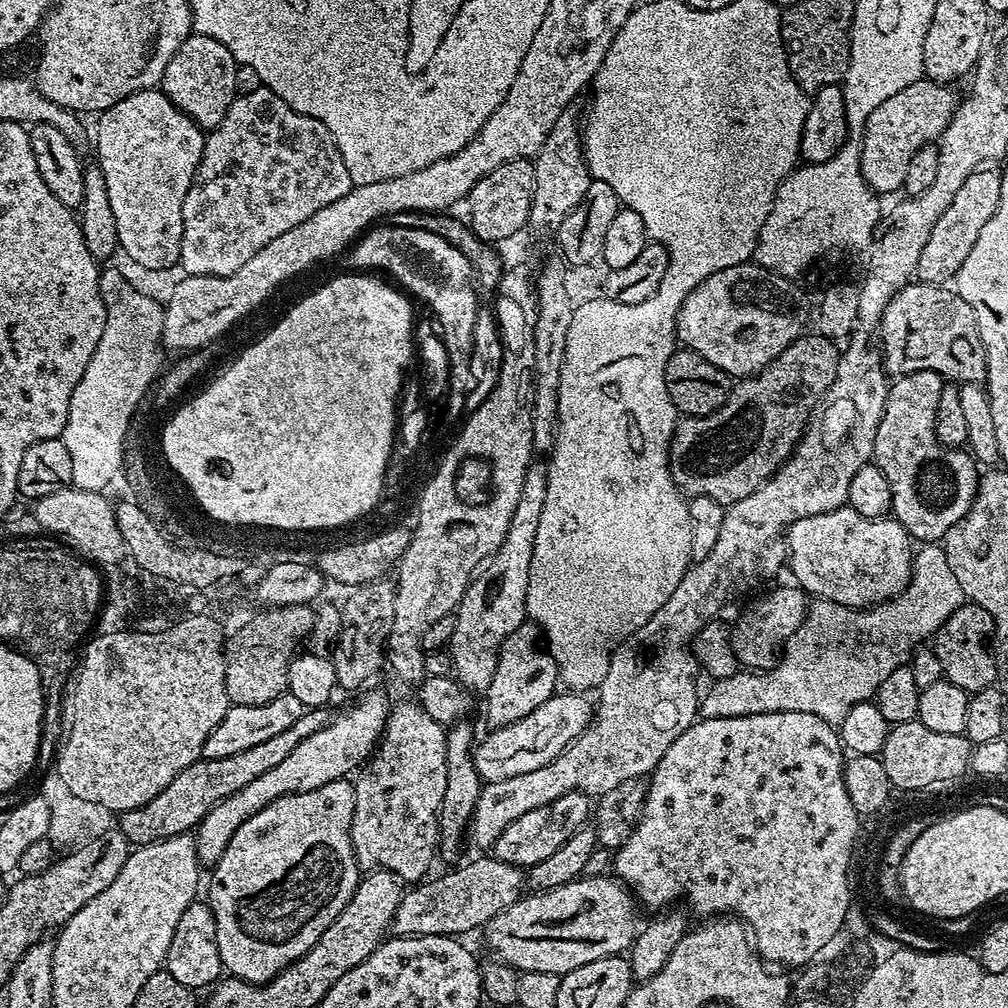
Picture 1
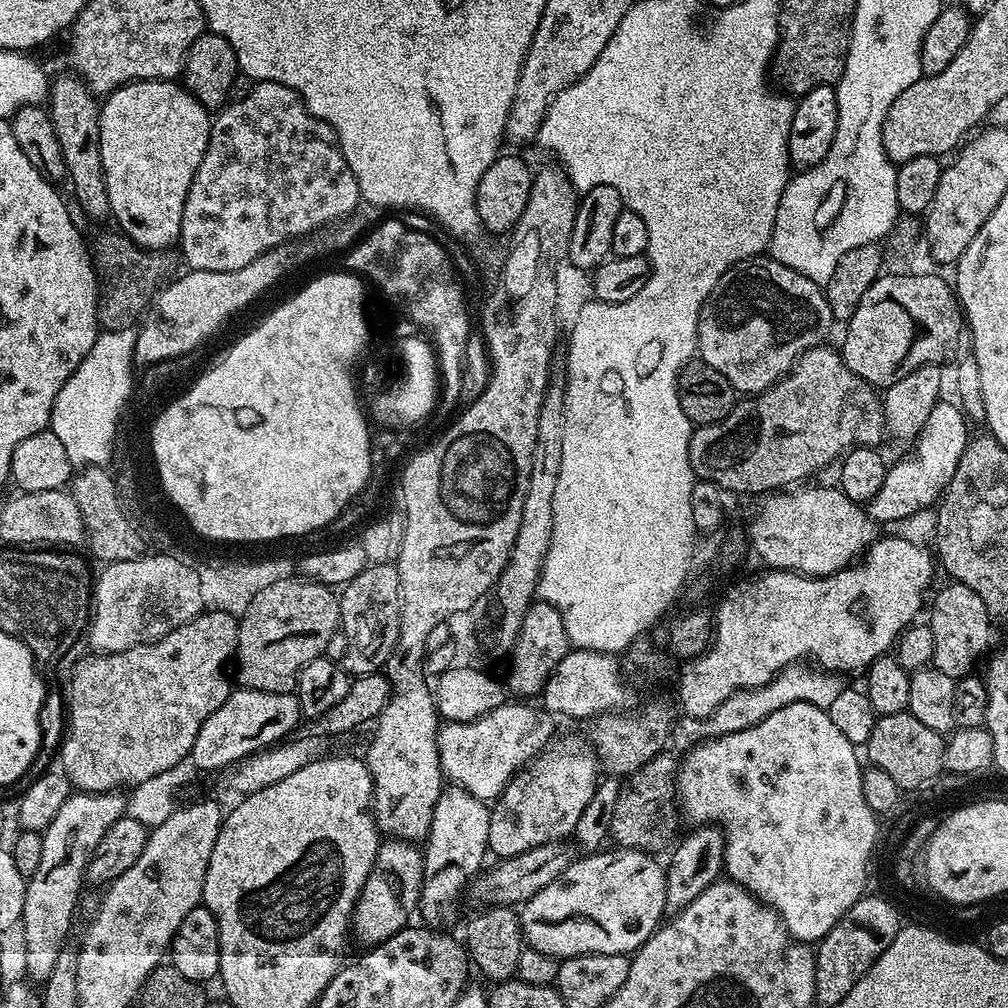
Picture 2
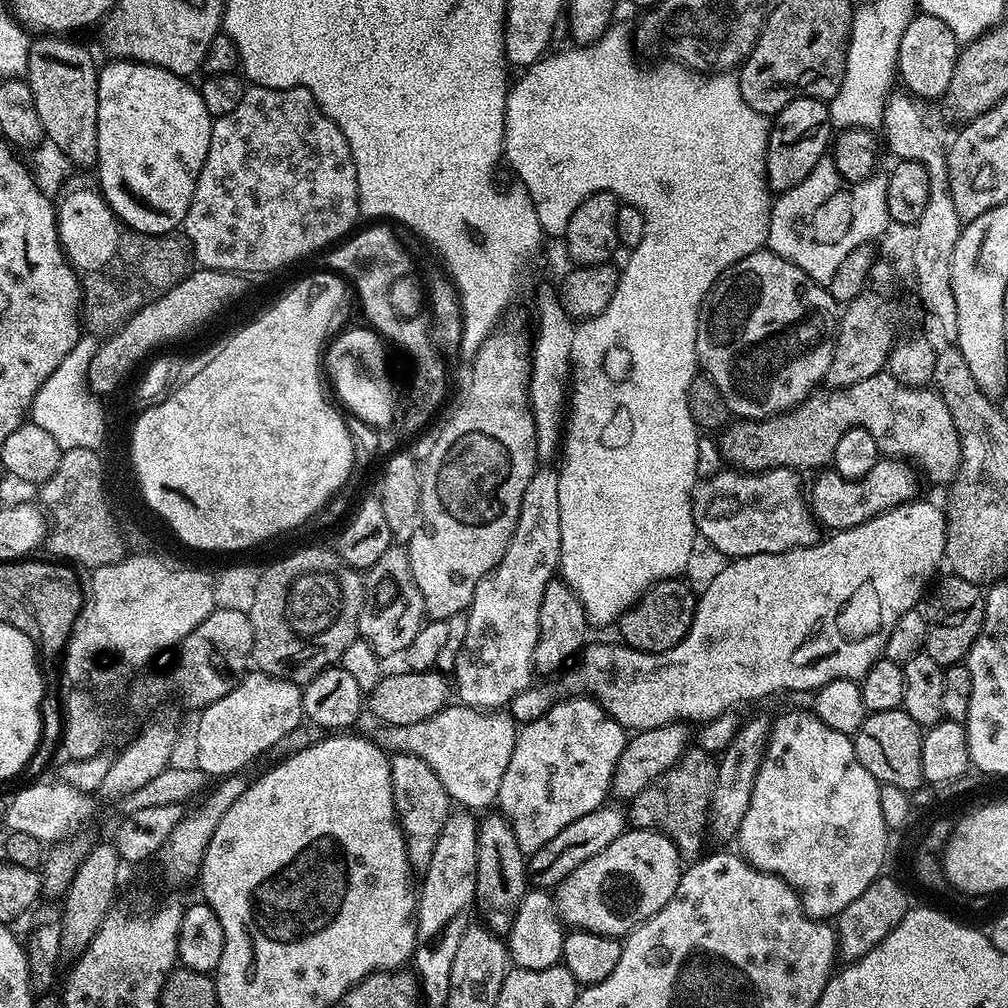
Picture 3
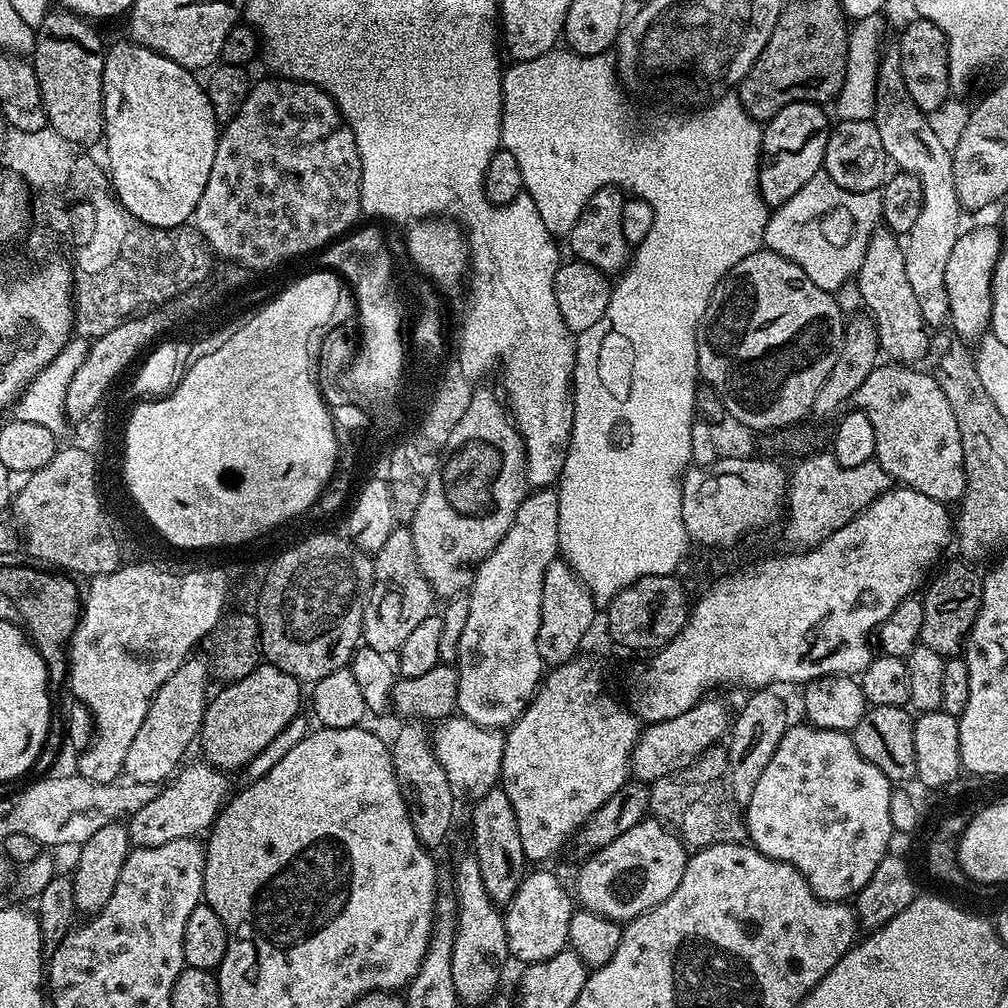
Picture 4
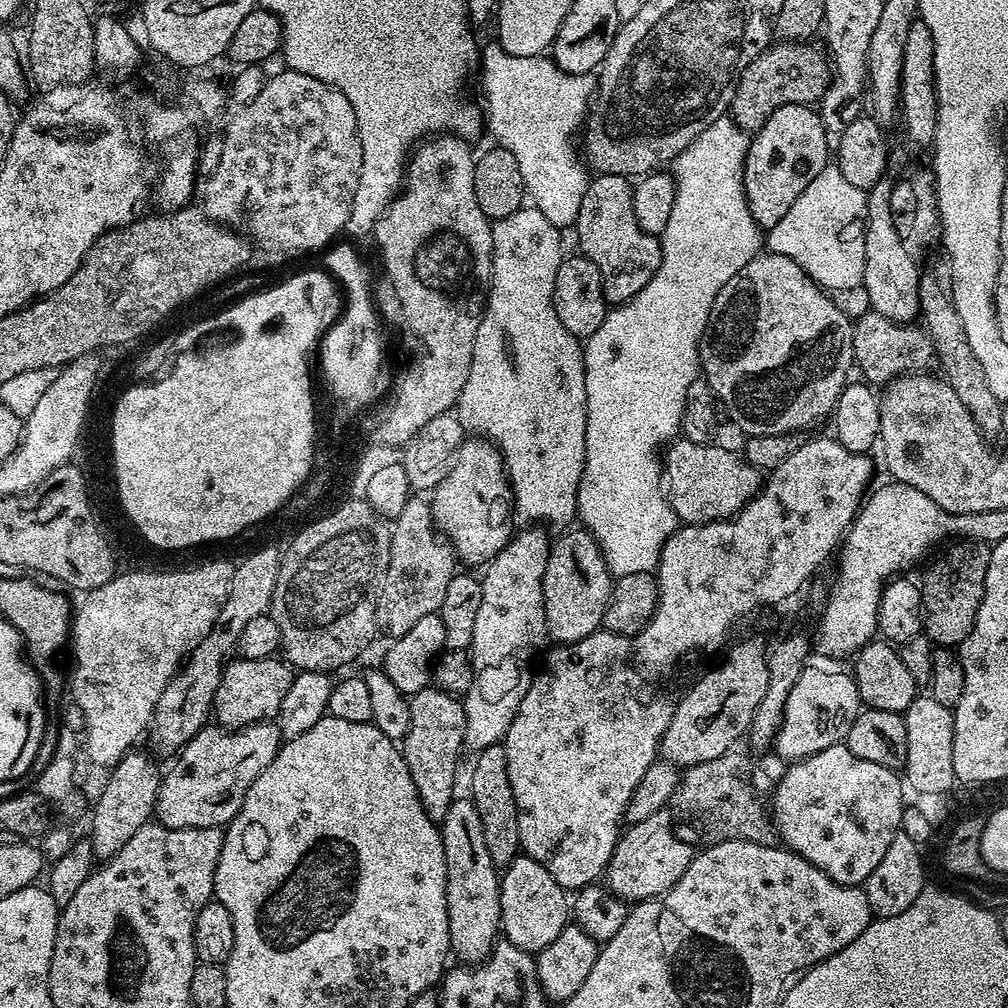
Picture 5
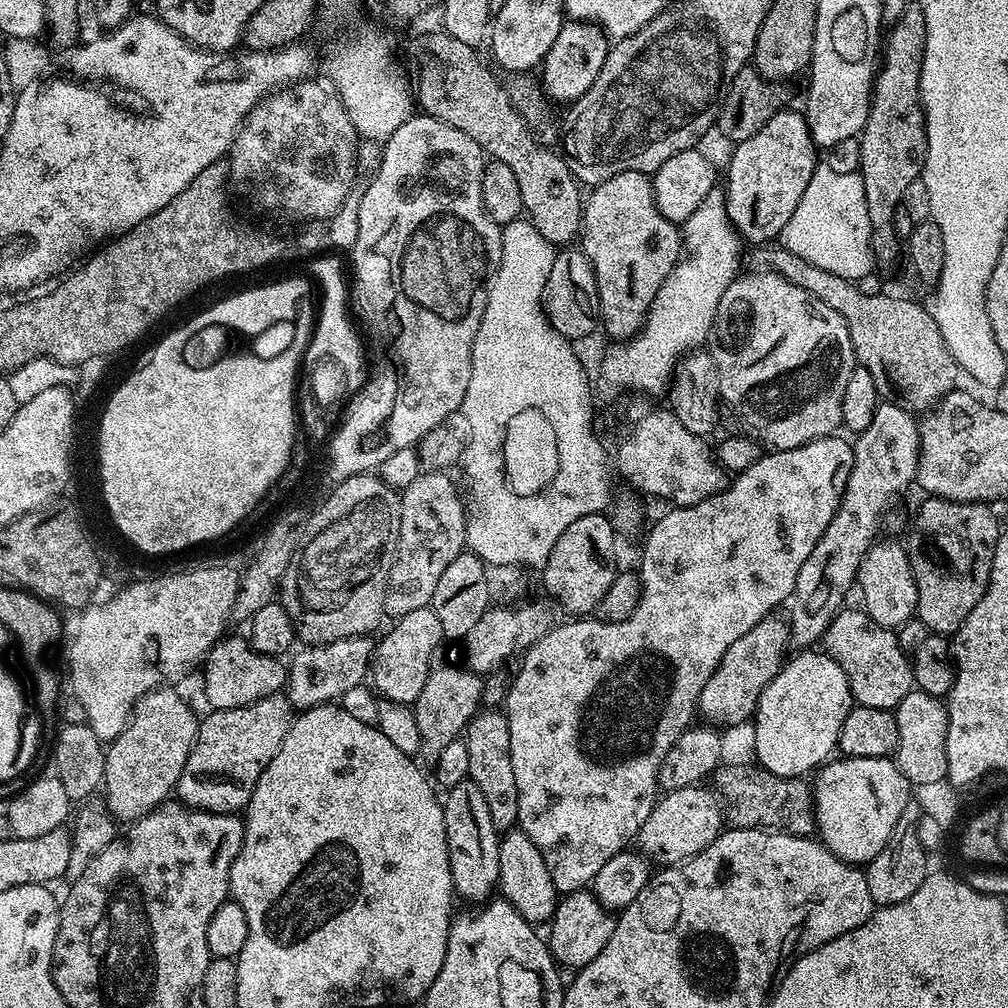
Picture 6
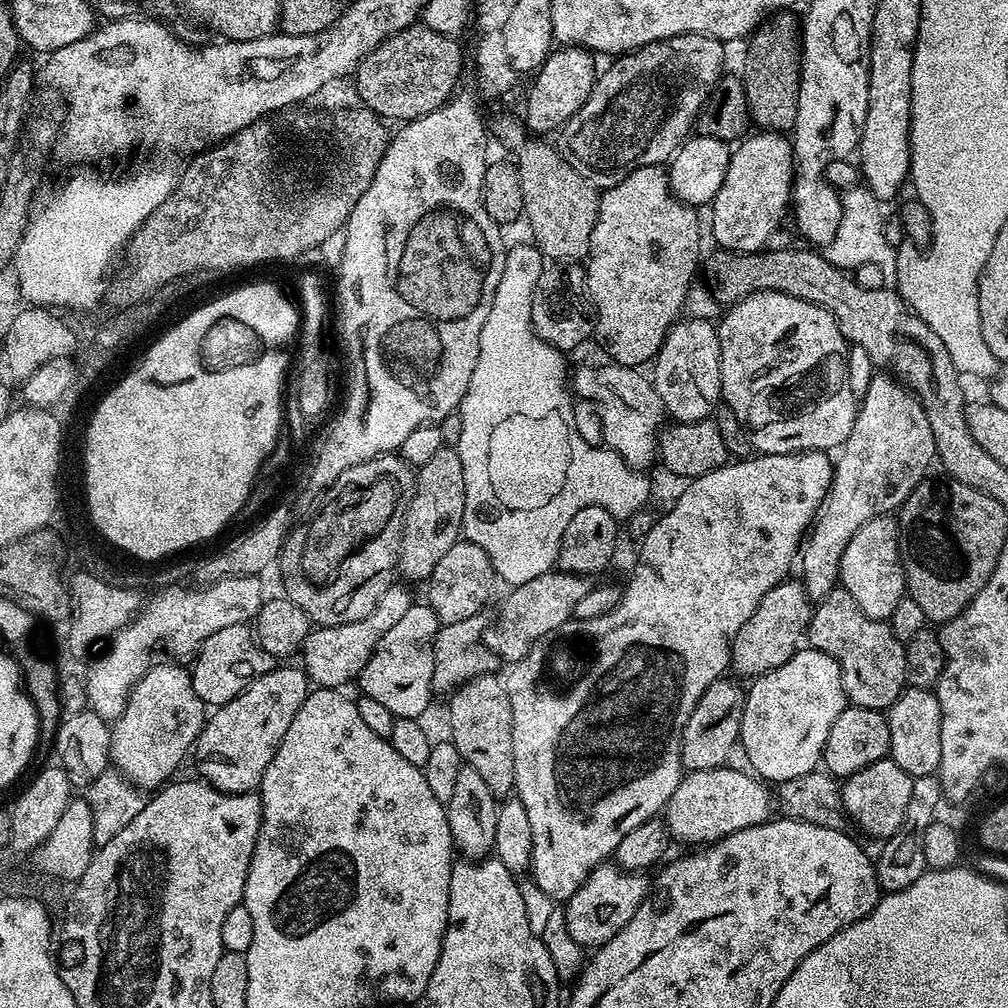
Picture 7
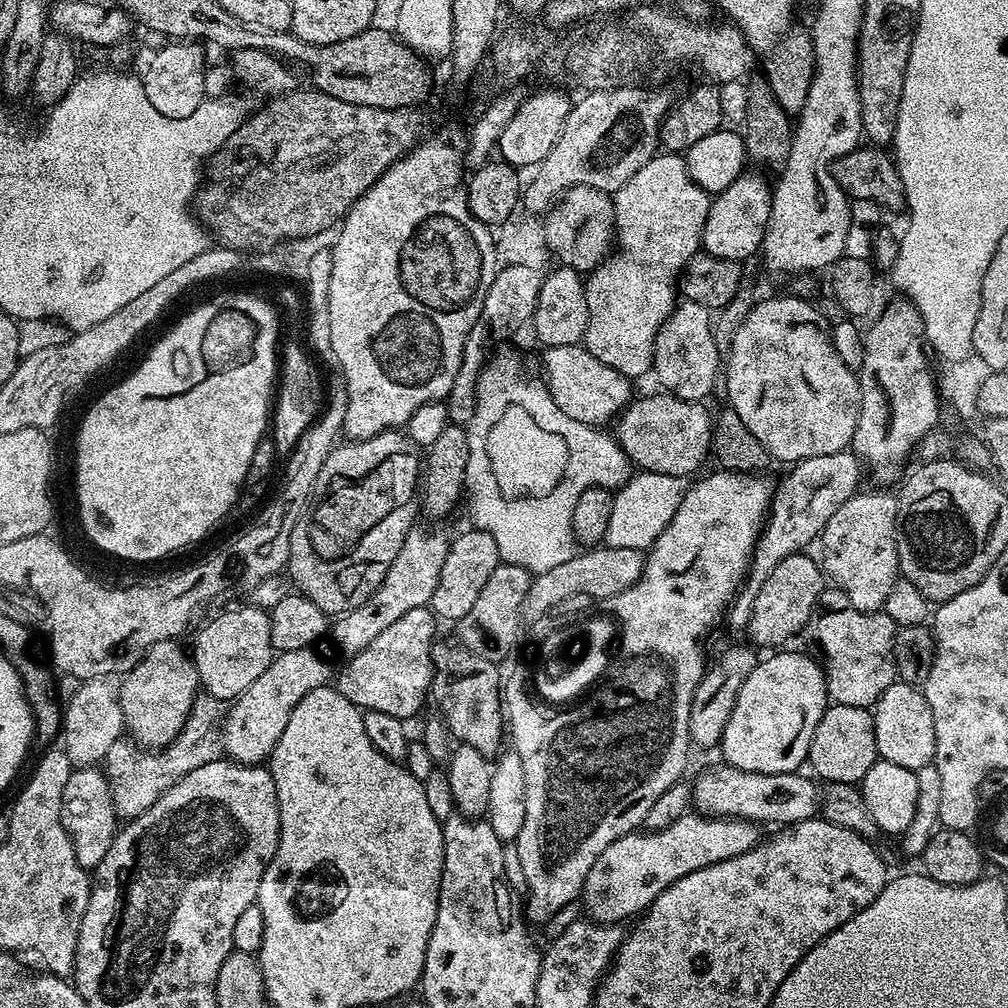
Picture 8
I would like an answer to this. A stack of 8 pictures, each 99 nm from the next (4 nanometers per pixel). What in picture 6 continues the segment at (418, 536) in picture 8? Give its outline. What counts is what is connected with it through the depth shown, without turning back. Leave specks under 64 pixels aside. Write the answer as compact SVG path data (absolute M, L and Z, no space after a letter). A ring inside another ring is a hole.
M371 635L351 636L329 644L301 647L301 652L297 651L291 657L292 665L289 663L286 668L286 695L293 709L303 710L319 704L331 704L339 701L346 690L354 690L354 686L365 683L374 651L372 639Z

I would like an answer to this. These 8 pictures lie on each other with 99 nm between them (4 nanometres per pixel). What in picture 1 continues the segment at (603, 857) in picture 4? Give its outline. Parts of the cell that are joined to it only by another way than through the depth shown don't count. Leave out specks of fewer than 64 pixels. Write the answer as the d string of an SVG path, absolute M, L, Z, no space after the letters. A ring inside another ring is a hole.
M581 875L553 888L521 895L520 899L514 902L514 906L502 910L502 914L490 921L482 932L488 939L489 946L496 951L493 953L519 973L541 972L559 977L565 976L570 970L578 970L578 966L586 966L586 962L598 962L598 958L627 953L638 935L638 901L632 889L615 875L588 875Z

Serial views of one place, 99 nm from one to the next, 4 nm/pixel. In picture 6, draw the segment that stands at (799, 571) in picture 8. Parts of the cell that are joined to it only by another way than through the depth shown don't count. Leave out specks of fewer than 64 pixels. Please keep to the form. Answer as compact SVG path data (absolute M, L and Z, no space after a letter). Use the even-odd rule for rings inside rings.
M773 614L767 616L754 630L746 630L730 650L722 658L722 662L714 670L710 682L702 688L700 702L698 705L699 715L705 716L707 723L712 726L721 726L720 724L740 724L743 720L751 721L756 715L756 707L770 682L780 673L781 668L786 663L786 657L790 652L790 624L787 619L779 620L779 615Z

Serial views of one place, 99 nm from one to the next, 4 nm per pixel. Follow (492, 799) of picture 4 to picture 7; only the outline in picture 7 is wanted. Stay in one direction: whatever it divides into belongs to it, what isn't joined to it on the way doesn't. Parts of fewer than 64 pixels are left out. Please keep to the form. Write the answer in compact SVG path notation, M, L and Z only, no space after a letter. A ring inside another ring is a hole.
M485 674L468 681L451 693L448 704L448 724L452 727L451 747L456 748L467 767L478 770L486 786L498 798L509 795L516 787L514 778L514 718L510 710L508 689L499 675Z

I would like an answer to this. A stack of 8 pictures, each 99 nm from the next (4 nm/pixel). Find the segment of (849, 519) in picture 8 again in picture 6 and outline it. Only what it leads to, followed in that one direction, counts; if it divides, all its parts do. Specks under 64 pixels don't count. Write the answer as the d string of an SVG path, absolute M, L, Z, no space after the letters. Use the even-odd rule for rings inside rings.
M877 539L868 547L856 575L862 611L878 626L899 630L908 620L916 616L918 586L910 566L908 549L896 540Z

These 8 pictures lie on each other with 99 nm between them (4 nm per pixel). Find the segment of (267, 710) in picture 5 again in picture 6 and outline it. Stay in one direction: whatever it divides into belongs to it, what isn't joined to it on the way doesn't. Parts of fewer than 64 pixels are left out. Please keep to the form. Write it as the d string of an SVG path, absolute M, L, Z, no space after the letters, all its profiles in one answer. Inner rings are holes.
M229 635L210 649L202 664L204 696L213 709L241 708L267 696L275 696L285 687L286 668L277 657L255 652L247 639Z

